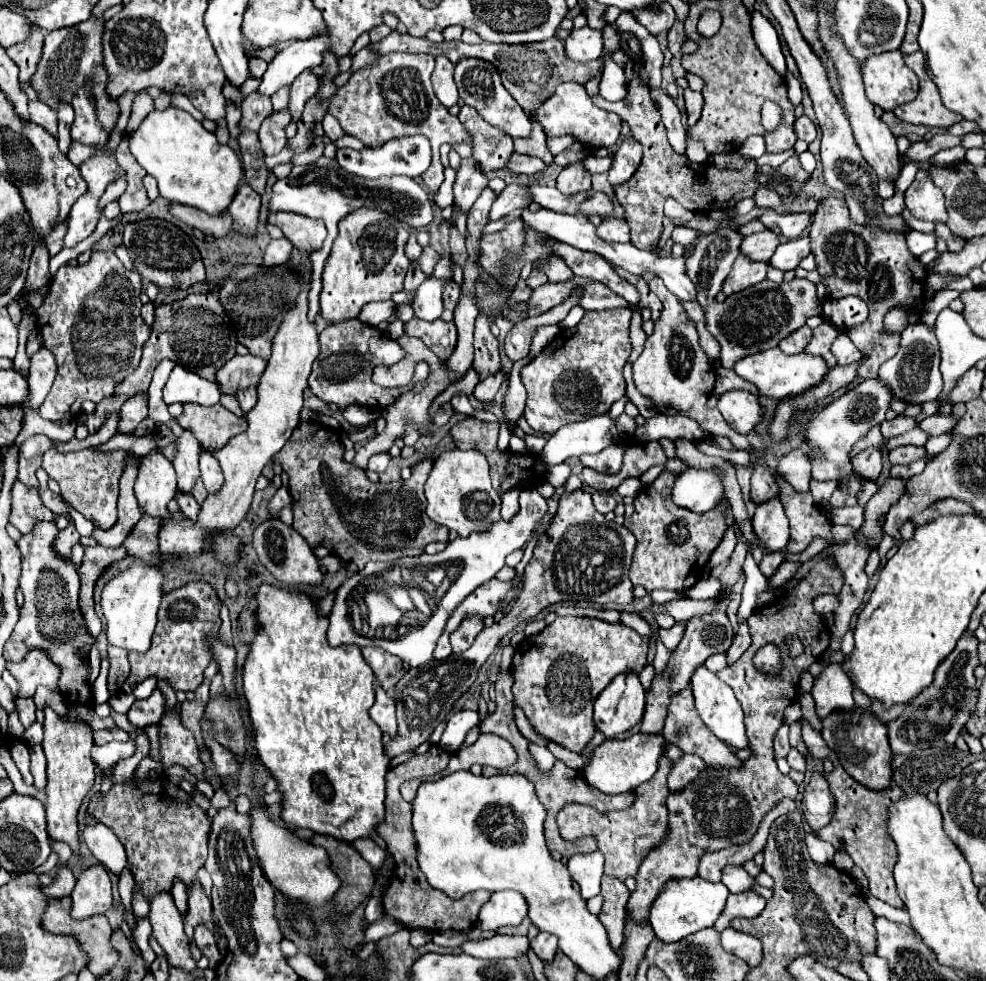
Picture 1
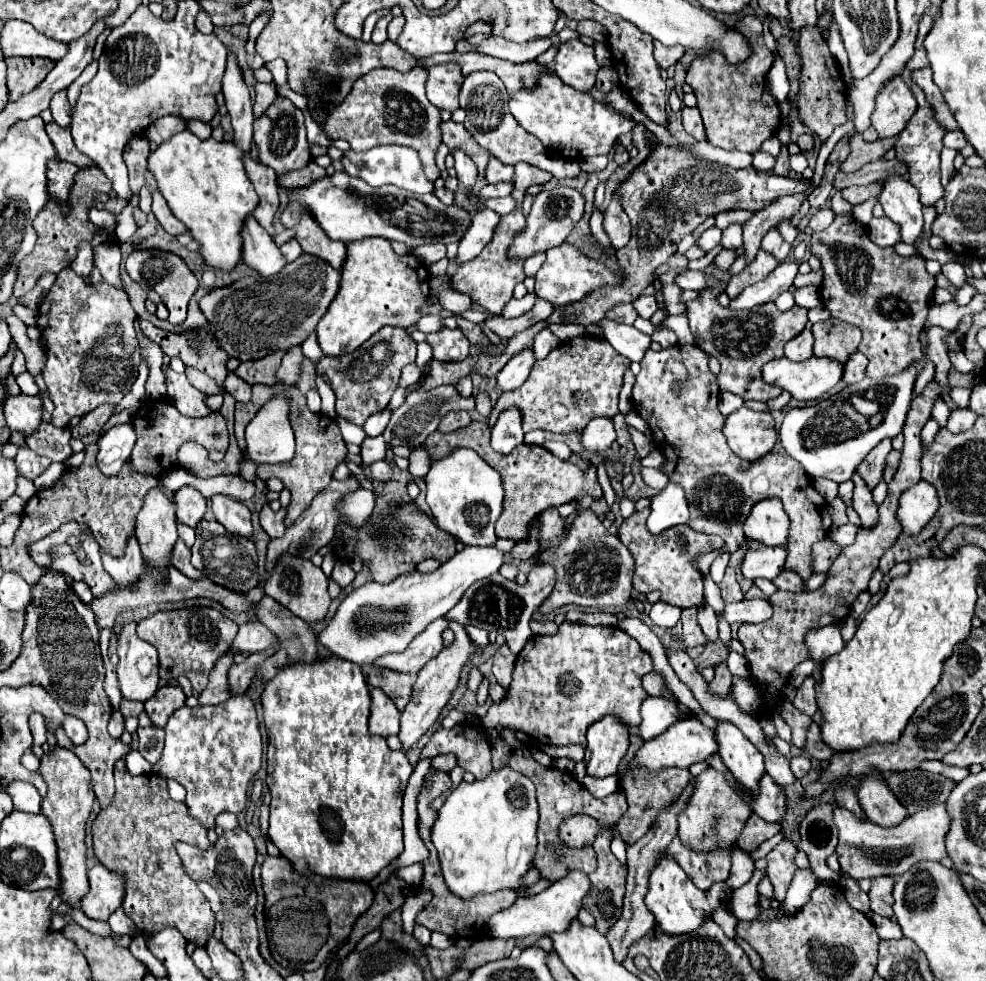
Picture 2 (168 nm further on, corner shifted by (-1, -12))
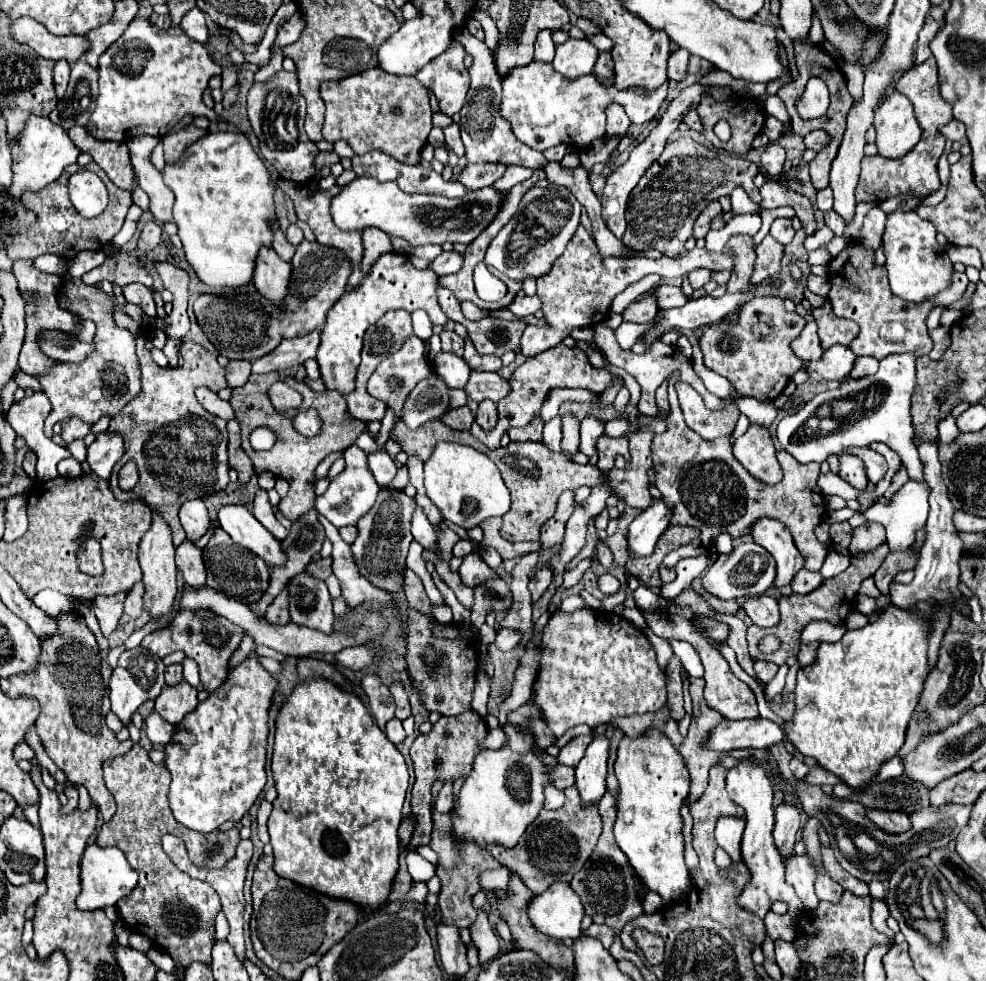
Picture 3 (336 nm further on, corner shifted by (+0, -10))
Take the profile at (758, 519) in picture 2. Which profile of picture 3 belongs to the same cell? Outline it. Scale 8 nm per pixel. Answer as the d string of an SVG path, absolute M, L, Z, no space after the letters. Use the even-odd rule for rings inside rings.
M759 519L753 525L753 539L757 545L767 549L775 563L775 583L773 587L783 587L789 585L793 575L803 567L803 557L797 551L791 533L785 529L783 523L775 519Z

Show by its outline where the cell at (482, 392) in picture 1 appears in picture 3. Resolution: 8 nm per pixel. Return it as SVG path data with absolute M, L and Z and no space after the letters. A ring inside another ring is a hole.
M583 225L577 227L573 239L567 243L565 253L555 261L553 269L549 275L537 279L537 295L543 303L543 315L545 315L545 327L541 325L529 325L521 337L521 353L525 357L535 357L541 351L559 345L565 337L569 337L569 333L579 327L593 327L597 323L601 323L609 311L611 311L611 301L617 293L621 293L627 285L639 281L641 277L649 275L649 273L657 273L665 279L679 279L683 275L687 275L689 271L697 269L697 267L705 267L711 271L719 271L719 269L727 269L733 271L733 255L709 255L705 249L695 247L693 251L687 251L687 255L683 255L681 259L649 259L649 257L635 257L635 259L611 259L611 257L603 257L599 255L591 235L585 231Z

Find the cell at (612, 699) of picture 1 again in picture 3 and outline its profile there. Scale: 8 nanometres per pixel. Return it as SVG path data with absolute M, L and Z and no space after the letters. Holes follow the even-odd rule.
M599 735L593 739L593 743L587 747L585 757L575 767L575 787L585 807L599 801L605 793L607 757L609 741L603 735Z

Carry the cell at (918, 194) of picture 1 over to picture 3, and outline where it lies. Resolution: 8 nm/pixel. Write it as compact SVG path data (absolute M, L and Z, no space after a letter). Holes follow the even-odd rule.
M927 131L927 135L921 135L921 141L901 159L885 159L879 155L863 157L861 161L861 177L859 185L855 189L857 201L873 201L881 203L883 199L895 197L897 193L909 193L915 191L919 197L927 197L935 189L939 189L939 175L937 175L937 161L943 153L945 137L935 135L935 131Z

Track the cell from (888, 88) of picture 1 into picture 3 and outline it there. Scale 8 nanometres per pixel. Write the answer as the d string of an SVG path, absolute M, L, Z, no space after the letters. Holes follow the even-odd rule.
M899 91L875 109L873 125L877 129L877 153L885 159L899 159L907 155L921 139L913 107Z

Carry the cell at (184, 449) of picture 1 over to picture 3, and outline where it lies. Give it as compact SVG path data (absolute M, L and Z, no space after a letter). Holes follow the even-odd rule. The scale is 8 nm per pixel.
M191 499L191 501L183 503L183 507L179 511L179 519L187 533L187 539L193 543L197 543L207 533L209 525L211 525L211 519L209 519L203 499Z

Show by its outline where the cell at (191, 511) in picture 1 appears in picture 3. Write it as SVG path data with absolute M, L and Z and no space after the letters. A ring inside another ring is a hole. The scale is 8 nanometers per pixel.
M223 529L215 531L209 545L203 549L203 557L207 565L207 585L215 591L223 591L233 599L239 599L241 603L257 603L269 587L267 563L257 559L257 555L251 555L251 551L231 543L231 537Z

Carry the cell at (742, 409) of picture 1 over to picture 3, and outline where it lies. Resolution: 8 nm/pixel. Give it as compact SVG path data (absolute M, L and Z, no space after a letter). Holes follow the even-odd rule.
M751 425L745 435L735 439L733 455L737 461L765 485L775 485L781 479L771 433L759 425Z

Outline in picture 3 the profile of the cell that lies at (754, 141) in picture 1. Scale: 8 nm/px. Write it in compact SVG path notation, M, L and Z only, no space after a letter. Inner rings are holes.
M771 141L769 147L765 149L765 153L761 155L761 165L765 167L767 175L777 177L783 173L783 165L785 165L785 149L781 145L777 145L777 141Z

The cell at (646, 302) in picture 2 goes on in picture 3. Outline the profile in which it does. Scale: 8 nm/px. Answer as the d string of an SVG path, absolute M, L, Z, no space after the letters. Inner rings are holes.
M659 285L655 289L659 309L669 309L669 307L683 307L683 303L689 301L683 290L673 285Z

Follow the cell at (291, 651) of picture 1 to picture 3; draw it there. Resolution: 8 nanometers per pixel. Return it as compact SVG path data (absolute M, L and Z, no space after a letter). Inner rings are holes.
M325 679L297 685L279 711L275 725L277 743L273 747L271 769L279 797L273 801L273 813L269 817L275 873L303 887L311 887L321 895L351 901L363 915L371 915L387 901L399 869L397 831L409 781L403 755L377 727L355 693L347 693Z

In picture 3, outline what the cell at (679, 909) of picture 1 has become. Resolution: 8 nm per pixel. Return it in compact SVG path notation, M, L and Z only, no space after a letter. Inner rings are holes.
M651 727L651 731L645 731L639 737L623 737L617 749L615 759L615 777L619 783L619 795L617 795L617 819L613 825L615 841L621 847L621 851L627 855L631 867L639 875L639 879L653 891L657 891L665 903L681 899L691 881L687 873L687 865L683 861L683 817L681 817L681 805L689 795L689 771L685 765L683 755L671 745L671 741Z

